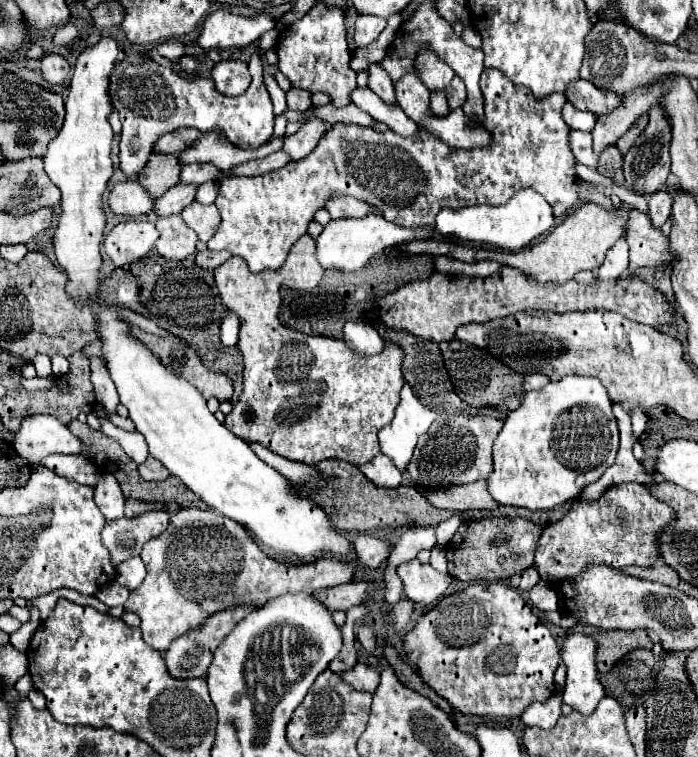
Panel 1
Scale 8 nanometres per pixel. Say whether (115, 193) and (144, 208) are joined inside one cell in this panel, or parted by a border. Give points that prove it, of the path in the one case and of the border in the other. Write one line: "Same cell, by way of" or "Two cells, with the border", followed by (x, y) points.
Same cell, by way of (130, 197)

